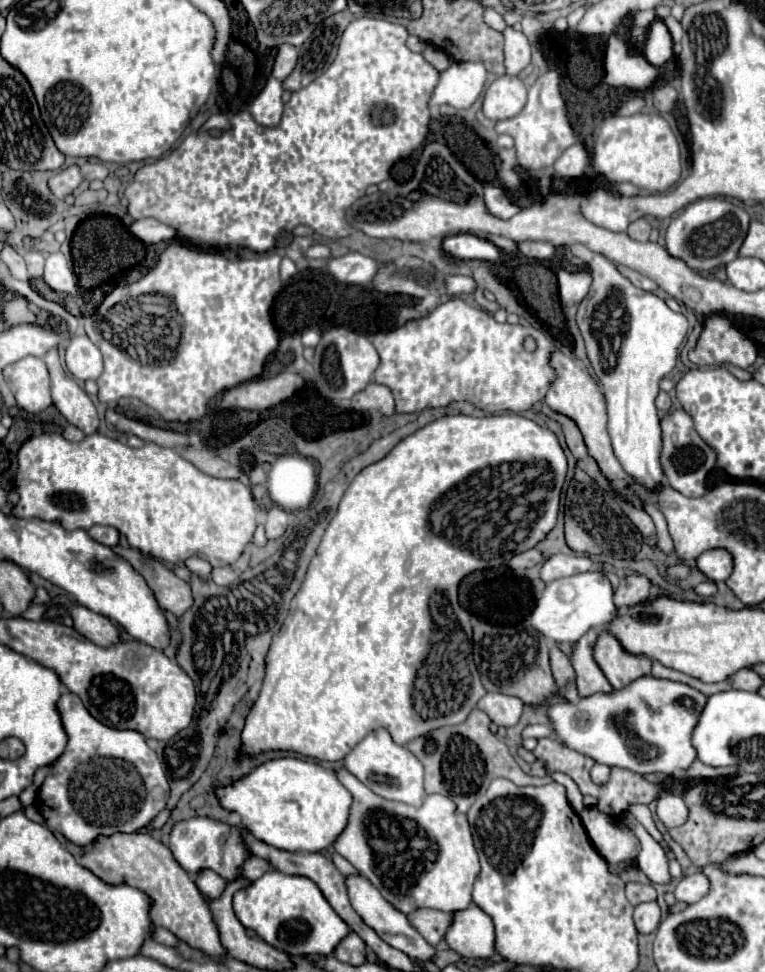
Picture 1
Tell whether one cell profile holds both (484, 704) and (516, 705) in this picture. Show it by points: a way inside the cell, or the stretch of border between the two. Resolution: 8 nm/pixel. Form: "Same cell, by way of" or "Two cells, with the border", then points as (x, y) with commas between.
Same cell, by way of (489, 703)

